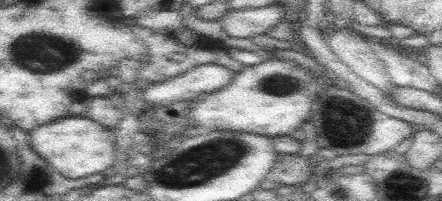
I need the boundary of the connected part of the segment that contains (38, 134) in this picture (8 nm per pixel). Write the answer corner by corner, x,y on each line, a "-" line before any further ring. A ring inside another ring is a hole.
88,116
63,117
41,125
30,133
31,145
39,153
39,159
47,161
54,169
69,179
79,179
102,173
114,166
117,160
117,135
114,130

